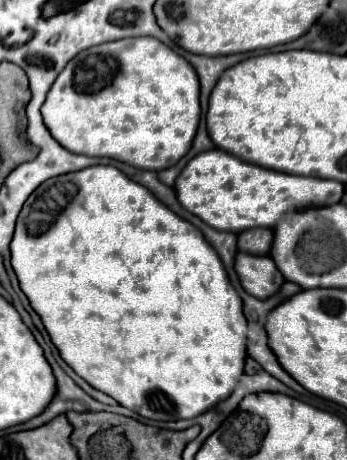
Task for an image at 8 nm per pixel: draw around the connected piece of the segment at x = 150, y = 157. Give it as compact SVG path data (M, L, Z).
M156 38L106 42L80 52L66 64L42 104L42 118L52 138L74 154L112 158L140 170L158 172L174 166L192 146L200 122L200 82L194 68Z

